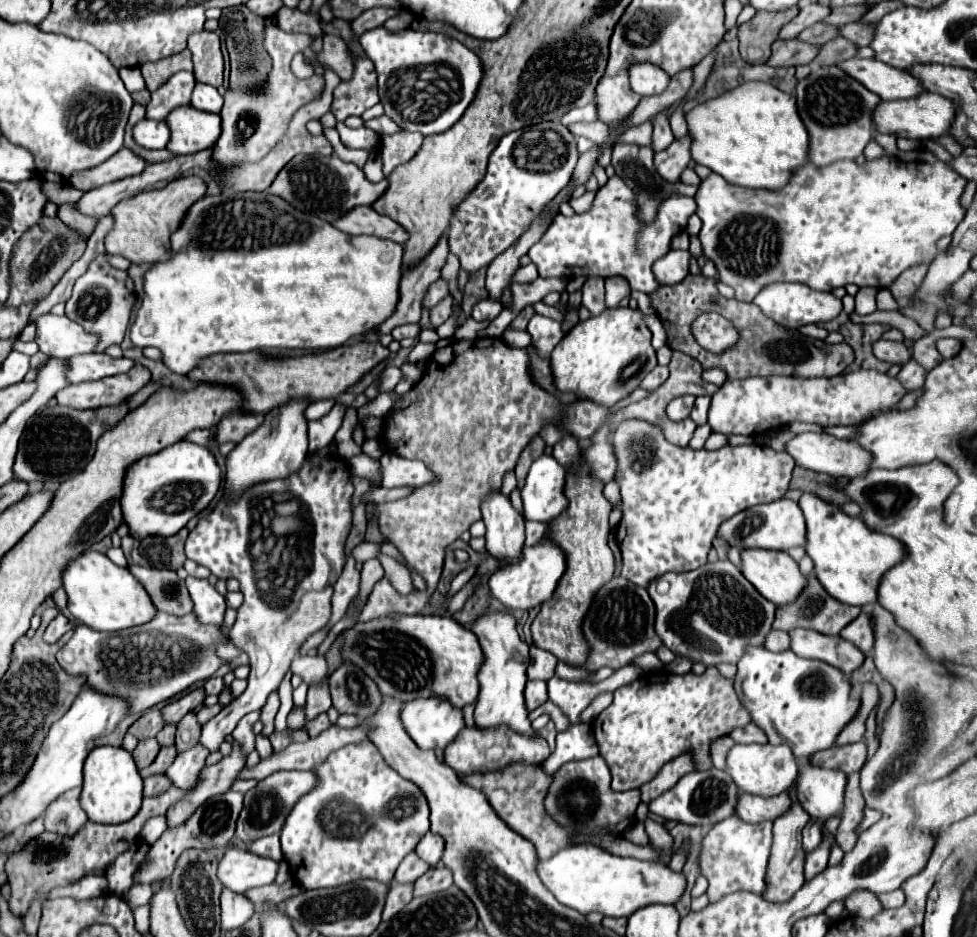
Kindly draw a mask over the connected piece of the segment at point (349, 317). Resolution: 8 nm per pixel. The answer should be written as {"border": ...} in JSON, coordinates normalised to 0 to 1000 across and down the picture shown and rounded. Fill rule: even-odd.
{"border":[[[225,206],[221,210],[207,210],[190,227],[184,244],[174,253],[176,257],[176,276],[170,281],[158,283],[147,296],[147,321],[139,336],[139,343],[133,351],[133,362],[141,370],[162,370],[168,379],[168,387],[176,398],[190,400],[199,390],[219,377],[250,377],[260,372],[340,372],[348,370],[358,362],[373,360],[377,353],[383,353],[391,368],[397,368],[401,360],[395,360],[387,353],[387,347],[399,338],[403,326],[407,326],[407,304],[411,298],[411,268],[414,264],[403,257],[391,257],[385,253],[356,253],[356,249],[346,247],[340,238],[325,234],[321,229],[309,227],[299,219],[293,219],[287,210],[278,206]]]}

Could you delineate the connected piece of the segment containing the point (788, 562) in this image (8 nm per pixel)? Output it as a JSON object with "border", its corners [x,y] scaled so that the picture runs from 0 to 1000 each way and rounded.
{"border":[[[762,586],[757,588],[759,614],[776,629],[778,635],[794,646],[805,646],[817,637],[825,624],[817,601],[802,588]]]}

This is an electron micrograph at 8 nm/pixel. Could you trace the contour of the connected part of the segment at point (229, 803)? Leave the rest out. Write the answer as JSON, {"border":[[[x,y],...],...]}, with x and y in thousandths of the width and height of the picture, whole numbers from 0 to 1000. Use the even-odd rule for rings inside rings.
{"border":[[[240,844],[217,851],[209,859],[205,859],[201,863],[201,868],[188,880],[168,887],[166,893],[156,902],[156,906],[151,910],[151,919],[137,932],[137,936],[135,936],[137,942],[156,942],[160,938],[174,936],[184,910],[194,904],[203,904],[203,906],[219,906],[219,904],[229,906],[229,904],[233,904],[233,900],[237,898],[240,887],[242,887],[242,874],[248,863],[248,855],[250,855],[250,848],[240,846]]]}

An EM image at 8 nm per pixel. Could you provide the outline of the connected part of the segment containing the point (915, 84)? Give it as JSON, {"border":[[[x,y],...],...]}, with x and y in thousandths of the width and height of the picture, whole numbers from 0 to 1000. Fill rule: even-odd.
{"border":[[[872,61],[872,63],[860,65],[858,72],[870,82],[874,82],[876,86],[880,86],[882,91],[886,91],[886,95],[890,95],[905,108],[929,106],[929,104],[938,104],[940,99],[944,99],[940,84],[899,63]]]}

